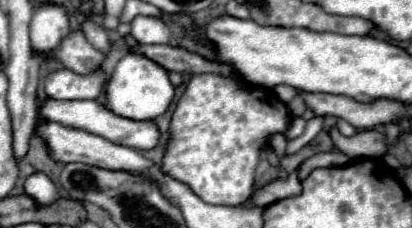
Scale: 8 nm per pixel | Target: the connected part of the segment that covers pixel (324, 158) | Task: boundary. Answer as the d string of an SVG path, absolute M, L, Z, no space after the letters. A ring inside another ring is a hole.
M333 151L317 153L317 155L309 157L309 159L305 159L297 167L297 173L299 173L299 179L305 179L305 175L309 175L309 171L313 171L317 167L333 167L333 165L345 165L345 163L349 163L349 159L345 155L341 155L339 151L337 153L333 153Z

